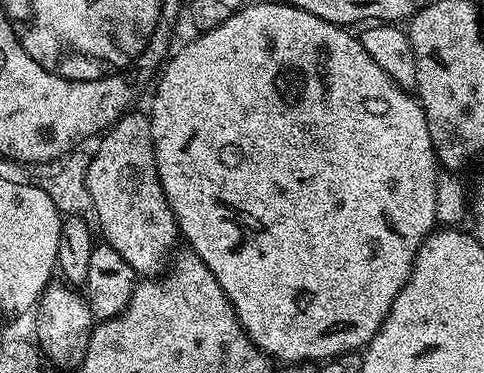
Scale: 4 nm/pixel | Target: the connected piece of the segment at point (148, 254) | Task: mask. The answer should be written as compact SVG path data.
M136 109L129 110L103 132L100 141L84 171L85 187L89 191L92 211L94 216L96 215L95 226L99 234L100 231L104 234L103 242L113 247L126 260L126 265L136 271L137 276L159 276L173 254L172 246L175 245L176 239L178 243L178 228L158 177L152 140L152 120L147 114L139 115Z

